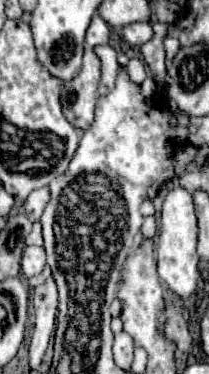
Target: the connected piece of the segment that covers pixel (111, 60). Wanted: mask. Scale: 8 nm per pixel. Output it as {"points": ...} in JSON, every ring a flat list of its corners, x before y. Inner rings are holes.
{"points":[[100,45,100,47,94,47,94,53,102,61,102,79,100,79,100,85,98,85,98,93,106,95,114,89,114,81,116,81,116,75,118,75,116,51,110,45]]}

